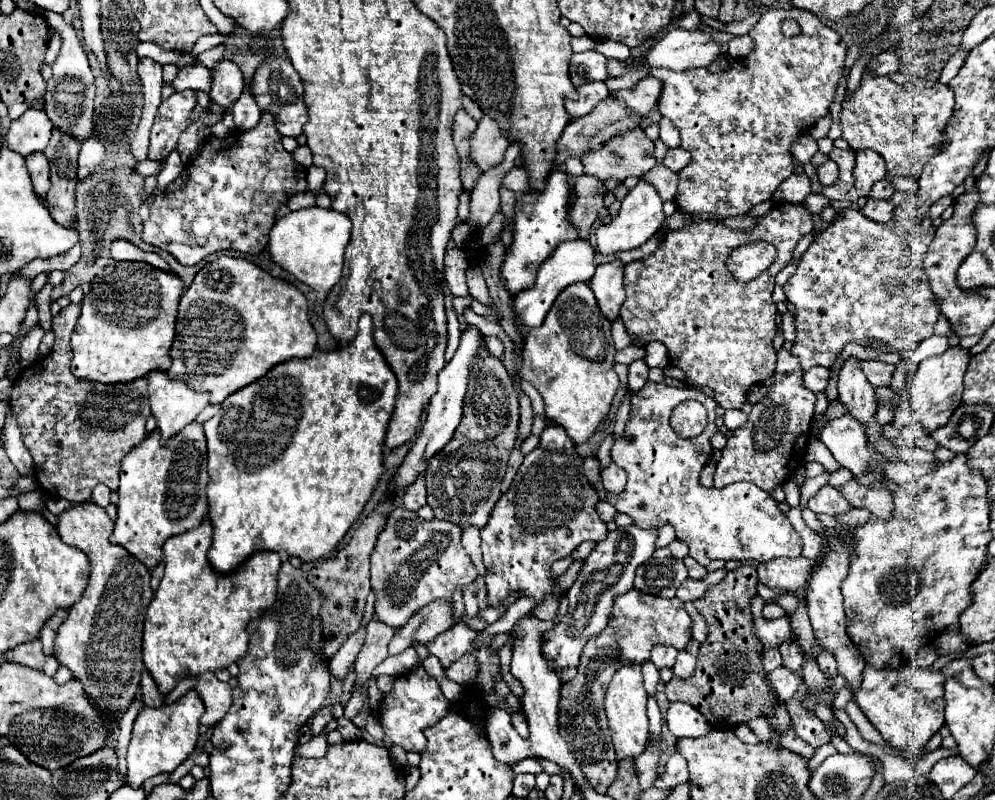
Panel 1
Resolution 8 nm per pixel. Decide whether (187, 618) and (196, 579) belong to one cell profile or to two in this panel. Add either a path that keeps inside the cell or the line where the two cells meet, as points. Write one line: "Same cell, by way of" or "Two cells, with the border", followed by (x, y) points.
Same cell, by way of (190, 599)

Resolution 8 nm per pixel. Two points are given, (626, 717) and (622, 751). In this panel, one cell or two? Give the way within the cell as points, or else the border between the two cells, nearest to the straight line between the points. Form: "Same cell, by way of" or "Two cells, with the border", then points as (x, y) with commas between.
Same cell, by way of (625, 734)

